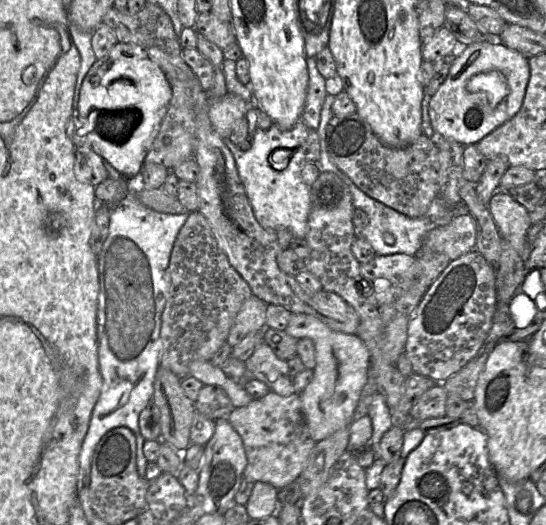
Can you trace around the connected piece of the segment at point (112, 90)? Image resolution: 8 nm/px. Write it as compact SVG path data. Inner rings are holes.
M118 42L106 57L97 59L86 75L80 92L80 116L87 118L92 112L97 113L94 115L94 129L90 133L92 148L76 147L74 171L77 179L94 187L101 184L109 178L104 160L117 169L123 177L138 179L145 157L167 113L171 98L172 89L167 76L140 46ZM132 105L141 108L140 116L136 116ZM113 115L131 116L130 120L134 120L134 131L124 144L107 134L107 131L116 125L116 120L109 123L108 126L97 128L101 118L110 120L114 119ZM102 131L105 133L102 134Z

